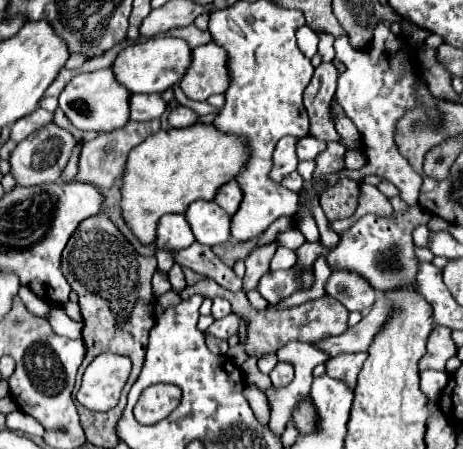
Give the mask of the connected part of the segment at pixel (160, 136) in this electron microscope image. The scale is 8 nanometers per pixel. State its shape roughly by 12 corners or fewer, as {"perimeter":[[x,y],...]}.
{"perimeter":[[169,112],[127,158],[119,206],[143,246],[161,216],[213,200],[245,138]]}

